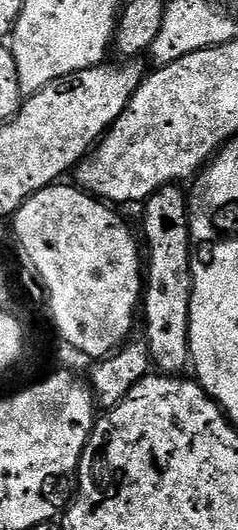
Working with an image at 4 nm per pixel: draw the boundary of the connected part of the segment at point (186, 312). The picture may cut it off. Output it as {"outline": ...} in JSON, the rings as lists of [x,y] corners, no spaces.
{"outline":[[[178,184],[161,187],[145,202],[143,237],[145,255],[151,259],[145,269],[145,300],[141,309],[147,312],[145,340],[151,348],[154,368],[163,375],[179,375],[191,360],[189,315],[191,314],[191,210],[189,197]]]}

